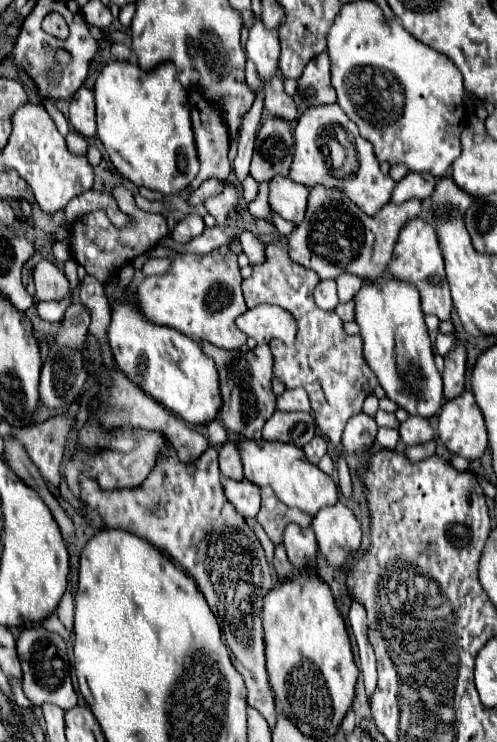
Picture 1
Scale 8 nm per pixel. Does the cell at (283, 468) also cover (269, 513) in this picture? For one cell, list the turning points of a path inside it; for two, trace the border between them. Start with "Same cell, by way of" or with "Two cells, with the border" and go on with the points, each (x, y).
Two cells, with the border (261, 487), (269, 486), (284, 504), (287, 504), (290, 508), (299, 508), (302, 512), (308, 513), (311, 519)

